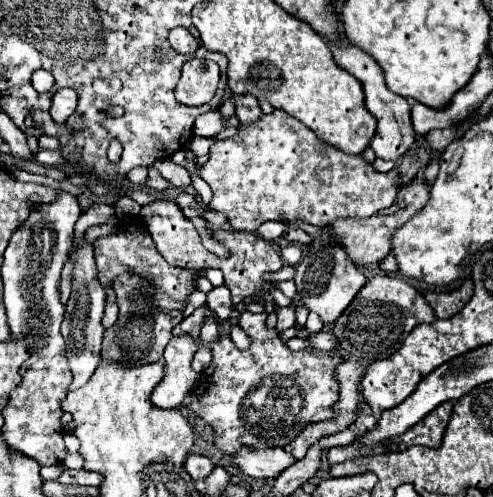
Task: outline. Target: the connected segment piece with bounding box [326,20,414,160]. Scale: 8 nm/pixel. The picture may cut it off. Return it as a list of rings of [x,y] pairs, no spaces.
[[[338,20],[338,36],[336,36],[336,40],[326,40],[326,44],[328,44],[328,48],[330,48],[332,56],[334,56],[334,62],[342,70],[350,72],[352,76],[356,76],[360,80],[360,84],[364,88],[366,108],[378,120],[378,130],[376,130],[376,134],[374,134],[374,138],[370,142],[370,148],[382,160],[398,160],[410,148],[410,144],[414,142],[414,128],[412,128],[412,122],[410,122],[408,100],[404,96],[398,96],[398,94],[394,94],[394,92],[388,90],[386,82],[384,82],[382,68],[378,66],[378,62],[370,54],[366,54],[354,42],[348,40],[342,20]]]

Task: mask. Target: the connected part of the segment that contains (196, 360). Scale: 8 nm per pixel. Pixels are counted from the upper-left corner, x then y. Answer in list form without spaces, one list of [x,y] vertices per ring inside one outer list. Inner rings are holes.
[[[201,344],[200,348],[194,354],[192,360],[192,367],[196,372],[202,373],[206,368],[208,368],[211,360],[212,360],[212,353],[210,348],[205,344]]]

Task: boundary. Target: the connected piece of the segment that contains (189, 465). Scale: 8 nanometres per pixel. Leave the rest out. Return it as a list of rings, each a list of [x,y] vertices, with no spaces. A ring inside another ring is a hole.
[[[190,452],[184,462],[184,470],[192,476],[192,480],[200,480],[200,478],[208,476],[212,472],[212,468],[214,468],[214,464],[210,458],[194,454],[194,452]]]

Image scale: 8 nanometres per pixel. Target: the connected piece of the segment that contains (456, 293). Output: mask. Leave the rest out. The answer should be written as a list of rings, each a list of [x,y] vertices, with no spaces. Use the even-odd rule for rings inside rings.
[[[466,280],[462,288],[456,290],[428,290],[424,292],[426,302],[434,308],[436,318],[450,318],[462,310],[462,306],[472,296],[472,280]]]

